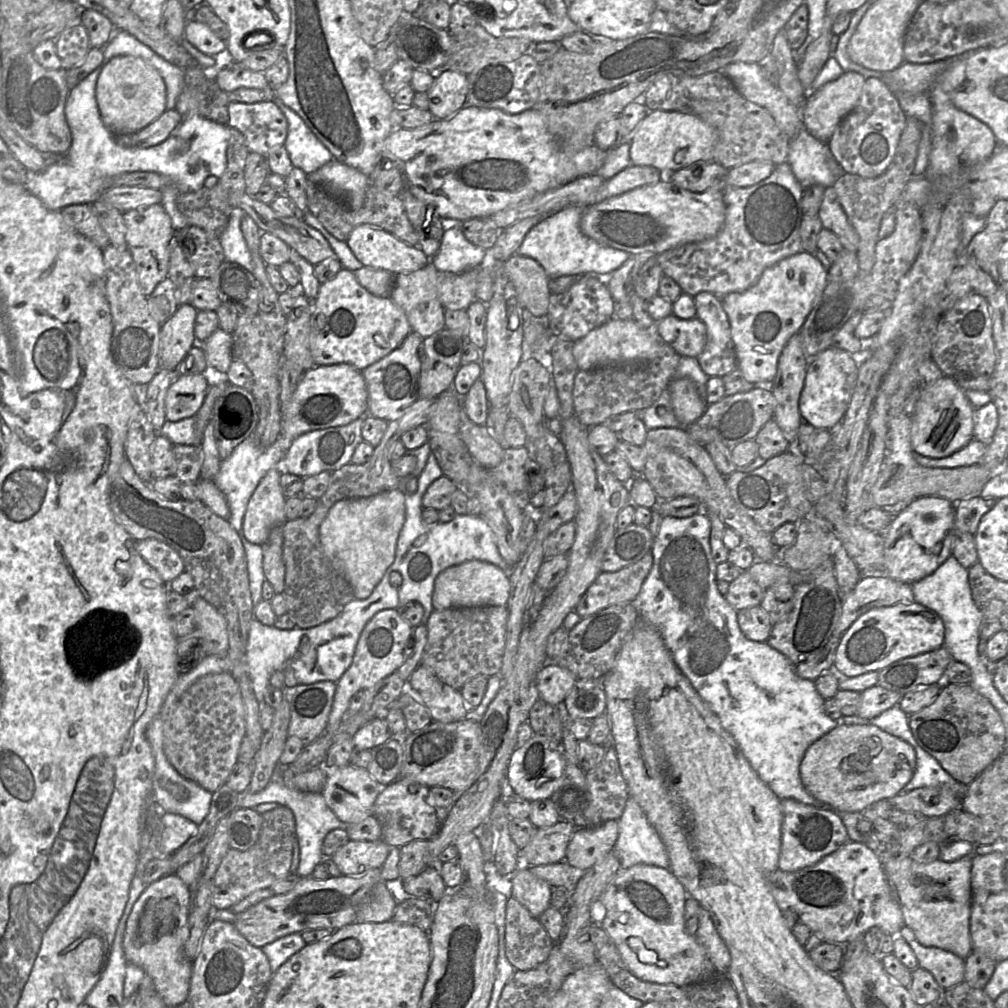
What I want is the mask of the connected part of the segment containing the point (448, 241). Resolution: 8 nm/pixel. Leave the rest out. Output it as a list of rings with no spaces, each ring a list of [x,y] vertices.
[[[460,223],[447,224],[441,245],[432,263],[440,273],[462,273],[486,263],[489,251],[469,242],[460,229]]]

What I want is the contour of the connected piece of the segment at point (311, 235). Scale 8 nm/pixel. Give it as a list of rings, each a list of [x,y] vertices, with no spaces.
[[[232,192],[229,198],[229,204],[243,209],[256,223],[261,232],[268,232],[284,241],[291,249],[294,249],[299,255],[316,265],[326,259],[335,258],[336,254],[330,246],[327,239],[315,228],[305,223],[302,218],[285,217],[275,212],[270,204],[263,203],[250,196],[246,192]]]

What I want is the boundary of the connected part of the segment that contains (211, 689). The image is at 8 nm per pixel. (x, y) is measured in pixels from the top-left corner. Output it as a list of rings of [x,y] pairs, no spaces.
[[[229,672],[207,674],[198,678],[174,705],[163,726],[163,749],[180,775],[213,793],[225,784],[238,762],[245,736],[245,707],[239,683]]]

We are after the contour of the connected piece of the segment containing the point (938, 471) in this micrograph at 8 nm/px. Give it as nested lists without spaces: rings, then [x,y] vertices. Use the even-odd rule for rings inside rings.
[[[897,414],[890,419],[890,428],[886,438],[885,458],[870,496],[871,507],[887,509],[896,515],[912,501],[920,497],[940,497],[958,502],[973,496],[979,496],[985,484],[1002,472],[1002,468],[986,468],[977,463],[957,468],[928,468],[914,459],[911,446],[911,417]]]

